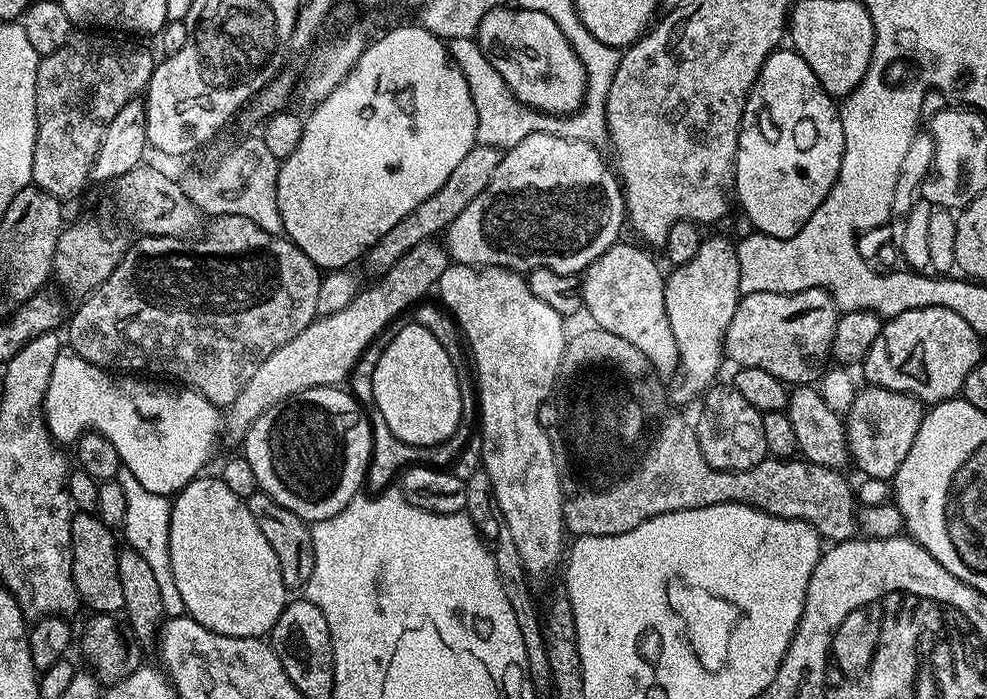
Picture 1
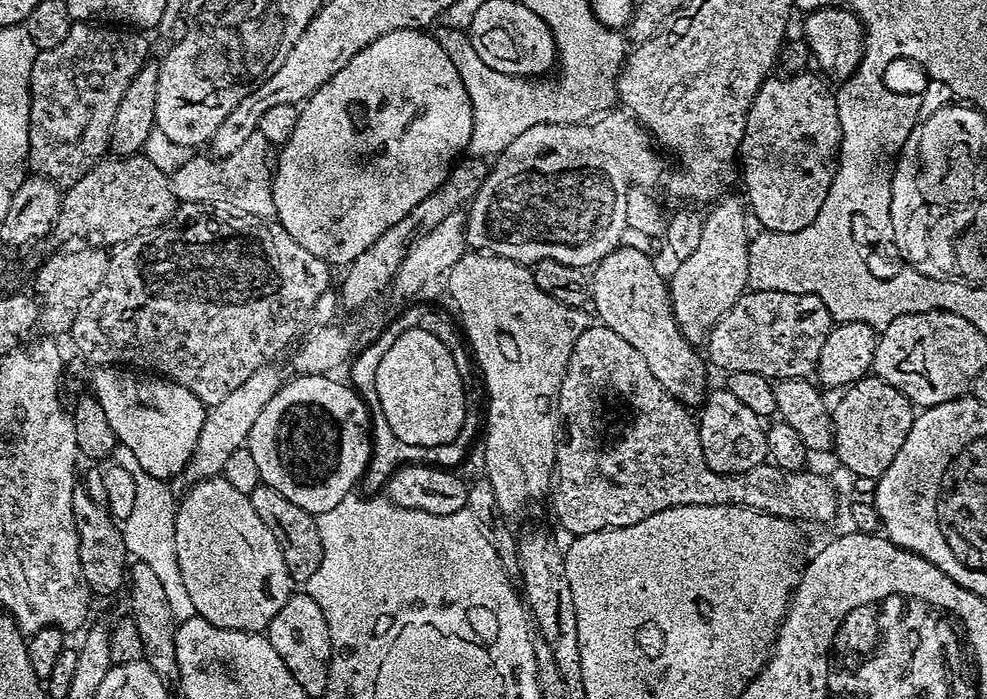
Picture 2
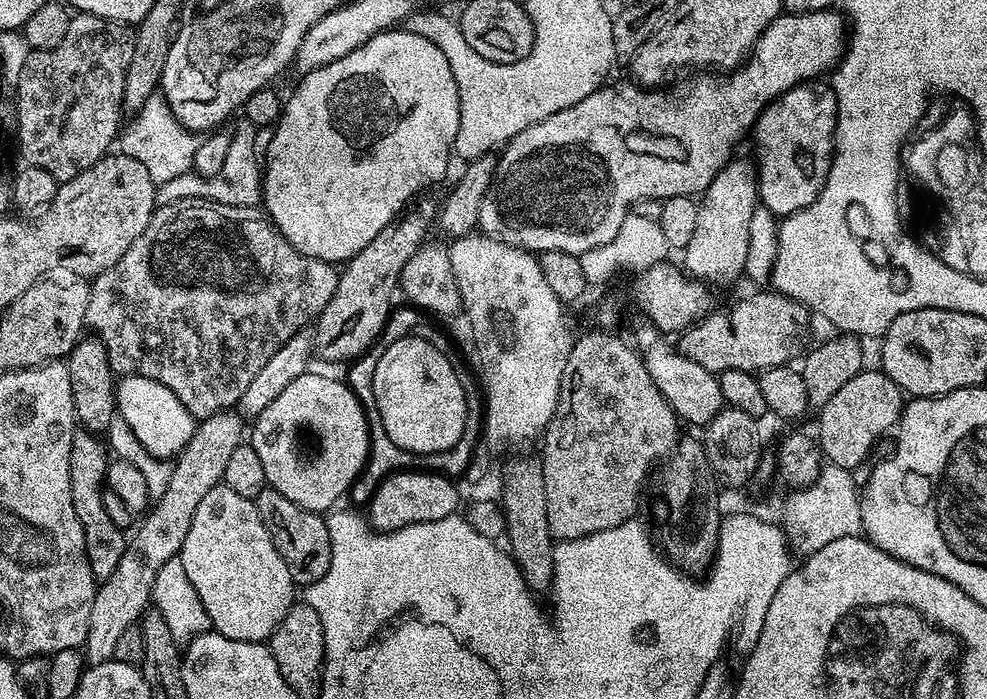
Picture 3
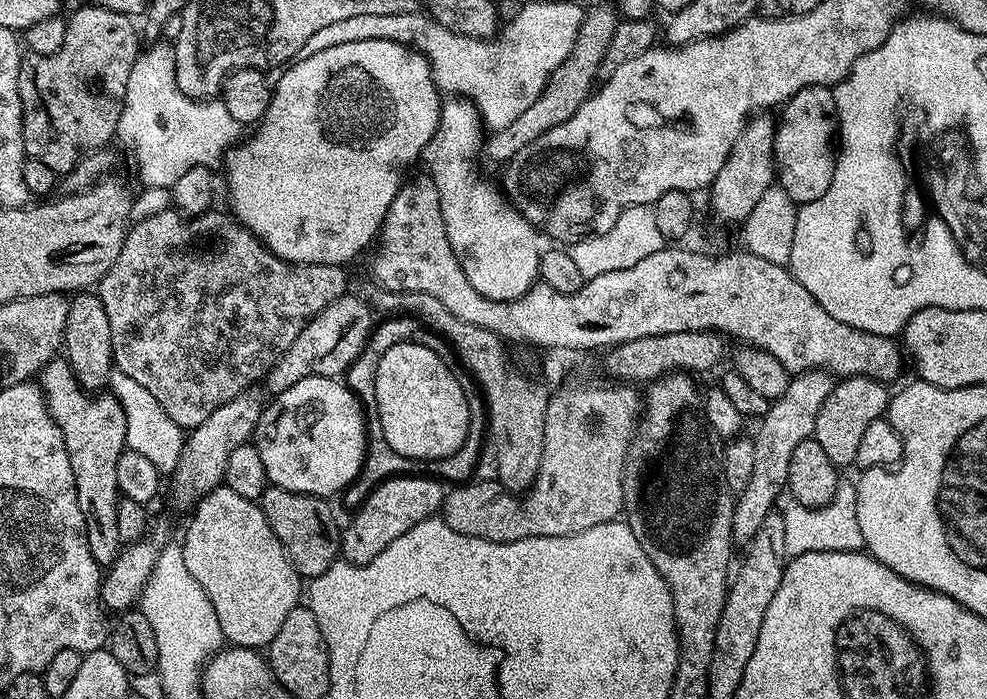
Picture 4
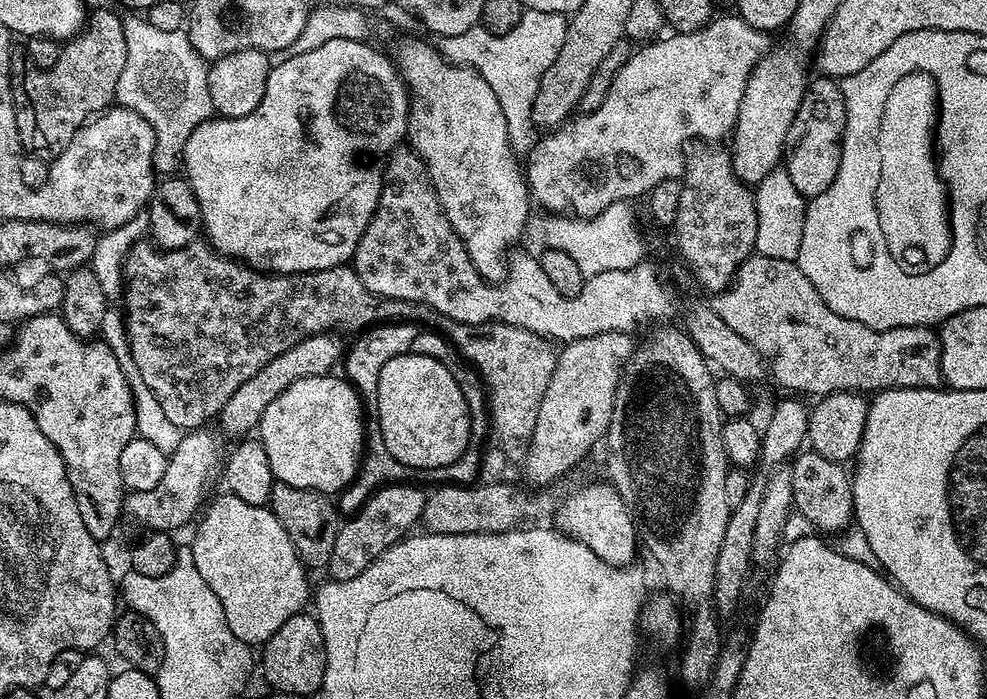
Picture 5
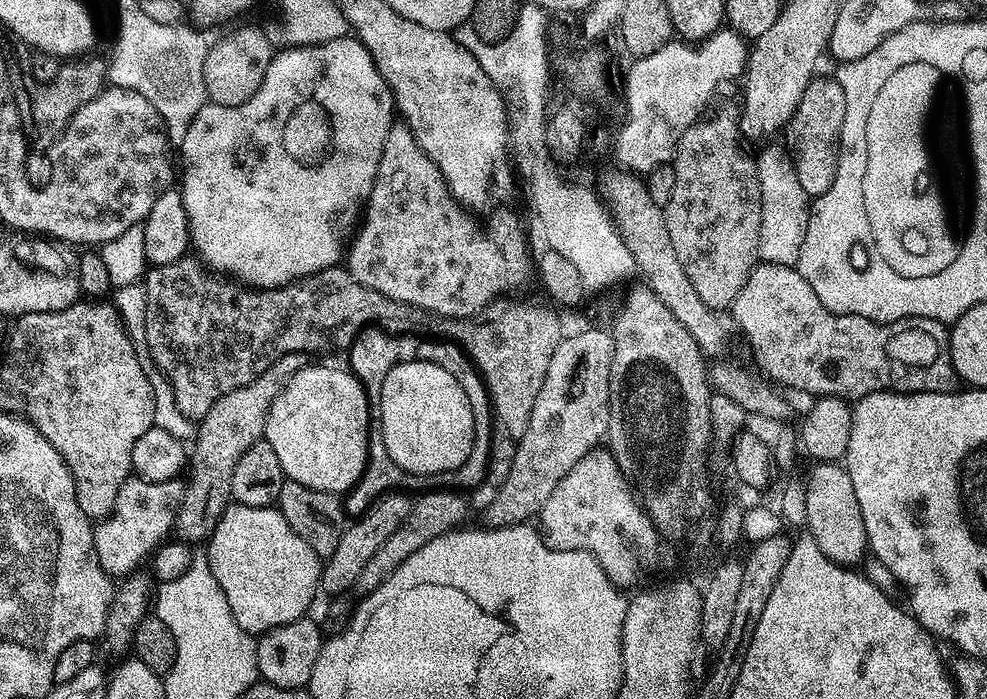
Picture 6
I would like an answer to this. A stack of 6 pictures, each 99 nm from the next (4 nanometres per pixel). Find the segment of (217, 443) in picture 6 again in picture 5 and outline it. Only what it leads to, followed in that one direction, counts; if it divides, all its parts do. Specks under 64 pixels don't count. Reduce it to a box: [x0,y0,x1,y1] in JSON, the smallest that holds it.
[218,335,342,437]

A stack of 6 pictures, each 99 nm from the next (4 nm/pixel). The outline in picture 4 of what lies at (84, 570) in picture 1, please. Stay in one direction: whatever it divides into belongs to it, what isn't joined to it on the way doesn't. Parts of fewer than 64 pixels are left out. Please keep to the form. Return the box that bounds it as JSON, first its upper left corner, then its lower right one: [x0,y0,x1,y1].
[38,358,126,566]

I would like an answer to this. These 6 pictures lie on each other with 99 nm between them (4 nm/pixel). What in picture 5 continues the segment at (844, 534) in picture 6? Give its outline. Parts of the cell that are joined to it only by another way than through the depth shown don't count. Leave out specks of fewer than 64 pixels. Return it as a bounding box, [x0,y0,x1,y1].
[792,450,853,532]

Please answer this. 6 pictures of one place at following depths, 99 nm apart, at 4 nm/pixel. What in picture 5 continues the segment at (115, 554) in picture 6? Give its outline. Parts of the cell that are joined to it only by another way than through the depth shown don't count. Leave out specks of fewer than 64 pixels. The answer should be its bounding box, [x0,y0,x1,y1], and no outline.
[127,426,226,534]

